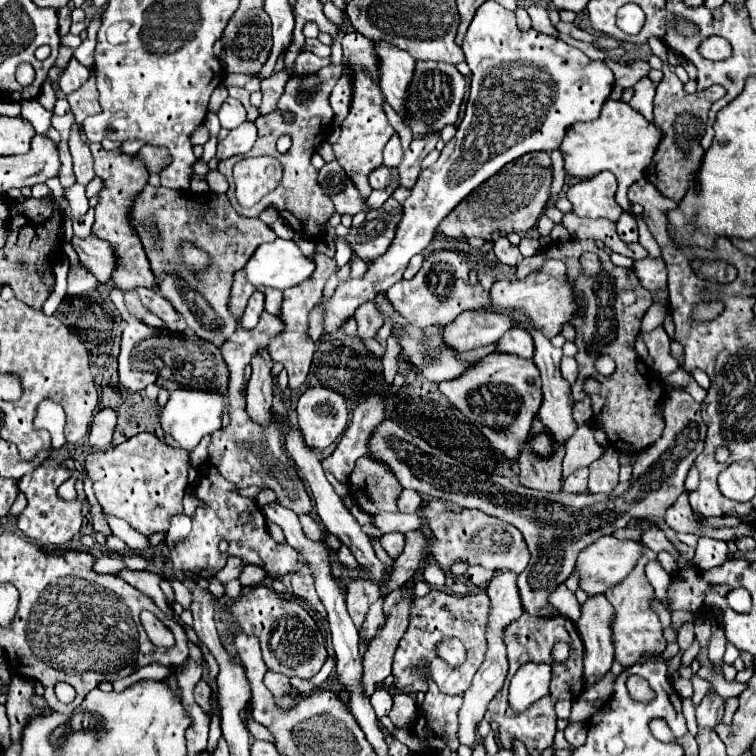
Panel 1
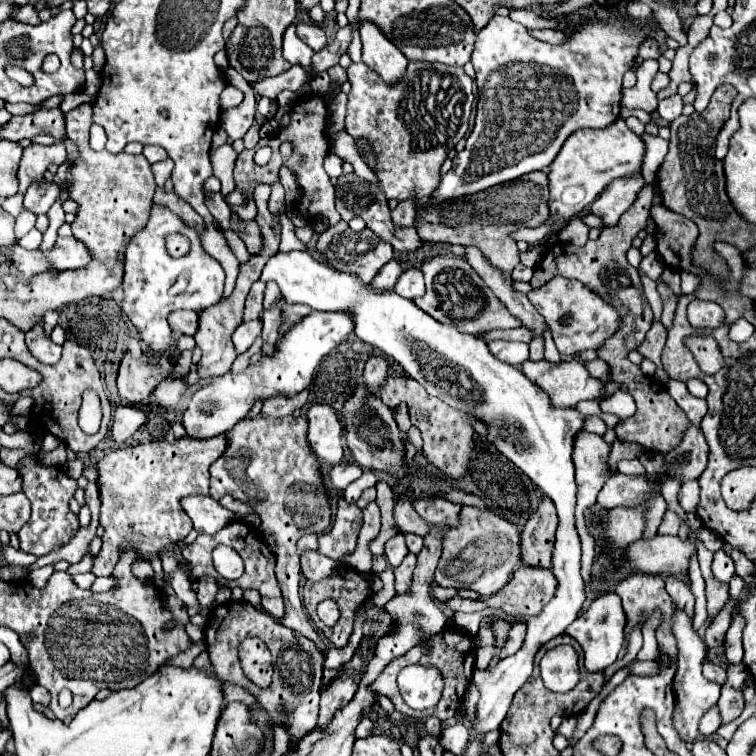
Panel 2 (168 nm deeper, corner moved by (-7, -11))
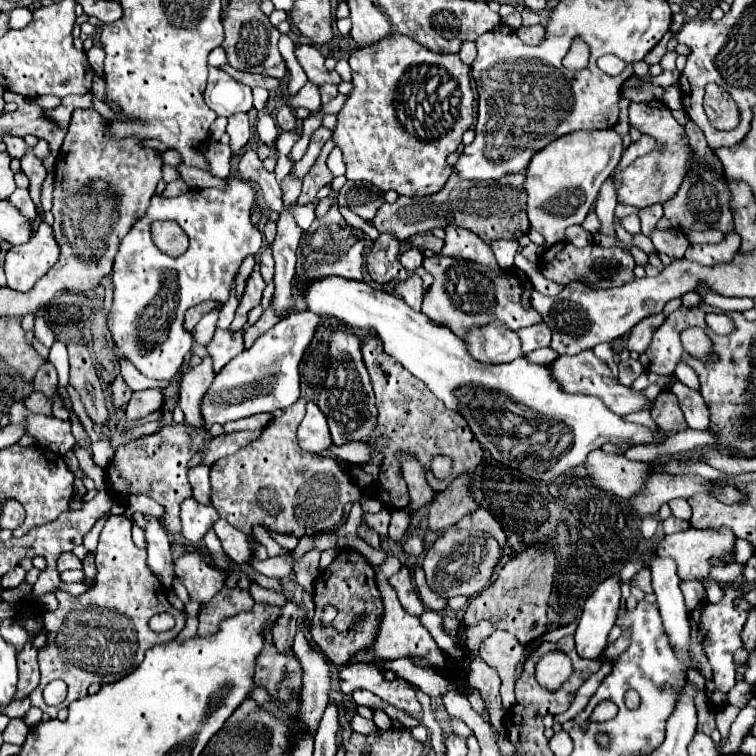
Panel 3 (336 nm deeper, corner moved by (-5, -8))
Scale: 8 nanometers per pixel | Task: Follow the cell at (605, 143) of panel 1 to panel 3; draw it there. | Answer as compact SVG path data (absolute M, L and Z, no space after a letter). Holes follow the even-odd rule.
M614 128L572 132L548 144L544 152L536 152L532 164L528 164L524 188L528 192L530 226L544 236L548 246L564 242L568 226L582 224L598 196L600 186L608 180L608 176L612 176L622 154L622 136Z

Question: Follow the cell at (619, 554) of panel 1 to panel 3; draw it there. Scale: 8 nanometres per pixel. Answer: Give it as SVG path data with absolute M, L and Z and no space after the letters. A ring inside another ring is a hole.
M688 528L686 532L676 532L668 534L658 542L656 554L660 558L672 558L678 566L678 576L680 580L704 580L708 578L710 572L710 558L720 558L724 560L726 552L732 552L734 548L734 536L728 530L698 530L698 528Z

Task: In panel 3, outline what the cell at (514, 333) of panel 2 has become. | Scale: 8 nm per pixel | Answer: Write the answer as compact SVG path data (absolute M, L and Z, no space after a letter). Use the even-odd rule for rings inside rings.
M544 322L520 328L516 331L516 334L518 334L518 338L521 340L522 352L524 354L550 344L550 330L548 330L548 326Z

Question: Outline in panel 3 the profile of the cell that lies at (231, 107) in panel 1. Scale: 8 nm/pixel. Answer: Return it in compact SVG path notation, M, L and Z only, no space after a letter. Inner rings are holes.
M240 112L228 118L228 126L226 132L230 134L230 146L232 152L242 152L244 146L248 144L250 138L250 122L248 122L248 114Z

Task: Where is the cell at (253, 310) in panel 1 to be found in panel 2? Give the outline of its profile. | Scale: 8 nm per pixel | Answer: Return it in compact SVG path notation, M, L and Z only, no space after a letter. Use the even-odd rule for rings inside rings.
M248 321L248 323L242 323L236 327L234 335L232 335L232 343L234 343L234 349L238 355L246 353L250 349L250 345L254 343L254 339L258 337L258 333L262 331L262 325L260 321Z

